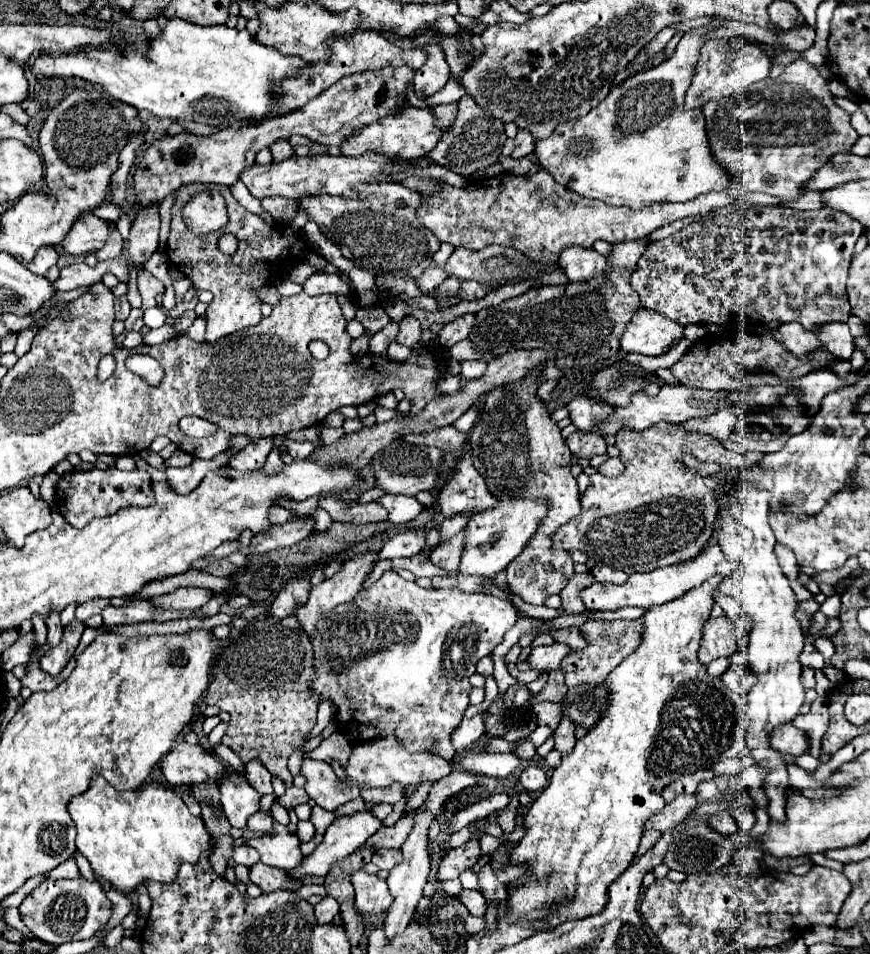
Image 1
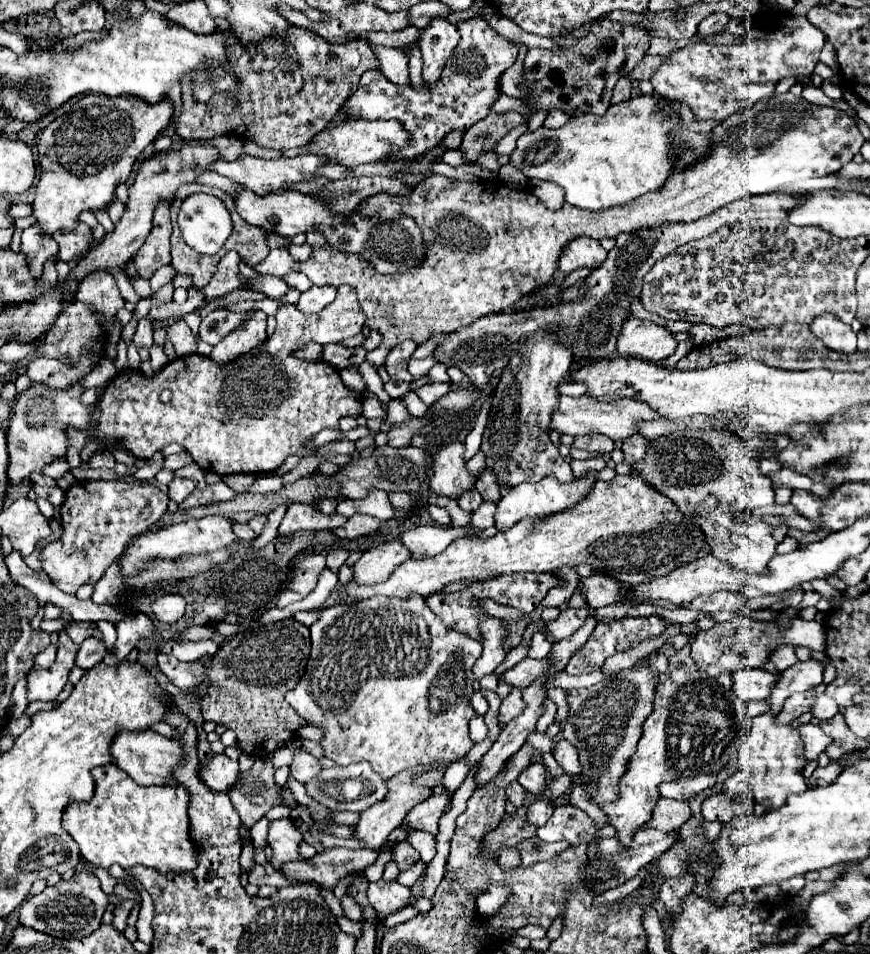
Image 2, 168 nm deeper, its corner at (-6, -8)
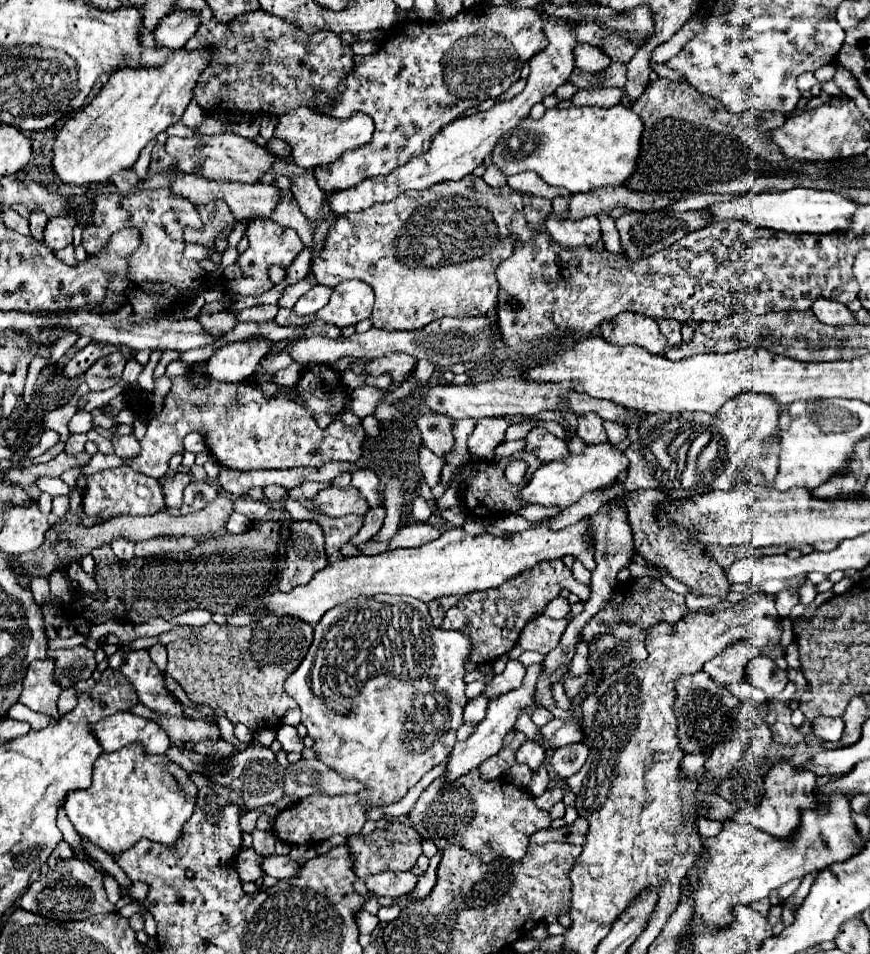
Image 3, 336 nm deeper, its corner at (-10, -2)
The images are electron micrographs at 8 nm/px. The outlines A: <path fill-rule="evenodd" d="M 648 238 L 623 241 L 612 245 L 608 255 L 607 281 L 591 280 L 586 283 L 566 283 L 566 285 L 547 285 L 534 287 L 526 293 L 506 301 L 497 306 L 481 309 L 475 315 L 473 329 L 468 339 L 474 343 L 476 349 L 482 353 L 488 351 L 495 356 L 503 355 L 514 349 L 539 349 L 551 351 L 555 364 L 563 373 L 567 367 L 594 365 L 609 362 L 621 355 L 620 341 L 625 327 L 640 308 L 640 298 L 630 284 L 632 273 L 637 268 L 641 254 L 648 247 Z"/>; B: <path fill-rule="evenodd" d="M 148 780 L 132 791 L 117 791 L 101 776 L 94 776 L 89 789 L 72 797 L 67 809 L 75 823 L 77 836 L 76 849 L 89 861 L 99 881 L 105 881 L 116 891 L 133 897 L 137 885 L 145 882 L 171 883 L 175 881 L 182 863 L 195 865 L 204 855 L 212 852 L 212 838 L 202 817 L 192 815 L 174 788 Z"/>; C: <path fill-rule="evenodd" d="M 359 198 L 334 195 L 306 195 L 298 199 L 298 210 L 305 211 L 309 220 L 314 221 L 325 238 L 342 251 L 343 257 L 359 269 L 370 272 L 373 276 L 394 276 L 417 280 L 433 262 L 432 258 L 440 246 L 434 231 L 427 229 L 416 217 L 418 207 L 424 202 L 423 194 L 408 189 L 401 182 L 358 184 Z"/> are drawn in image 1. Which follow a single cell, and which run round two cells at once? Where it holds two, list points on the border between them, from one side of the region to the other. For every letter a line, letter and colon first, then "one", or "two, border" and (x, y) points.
A: one
B: one
C: one

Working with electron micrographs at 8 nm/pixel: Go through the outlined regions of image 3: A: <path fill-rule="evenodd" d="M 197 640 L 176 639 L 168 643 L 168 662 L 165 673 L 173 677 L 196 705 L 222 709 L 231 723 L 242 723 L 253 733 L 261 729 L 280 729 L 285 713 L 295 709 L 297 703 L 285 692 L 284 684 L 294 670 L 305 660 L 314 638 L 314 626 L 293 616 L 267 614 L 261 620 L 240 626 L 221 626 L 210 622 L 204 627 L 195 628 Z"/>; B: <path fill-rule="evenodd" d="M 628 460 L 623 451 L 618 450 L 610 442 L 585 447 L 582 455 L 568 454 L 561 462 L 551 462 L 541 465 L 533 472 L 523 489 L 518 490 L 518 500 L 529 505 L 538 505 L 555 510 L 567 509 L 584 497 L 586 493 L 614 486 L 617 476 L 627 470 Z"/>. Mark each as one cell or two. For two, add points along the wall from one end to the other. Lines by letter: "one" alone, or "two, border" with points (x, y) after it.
A: one
B: one

